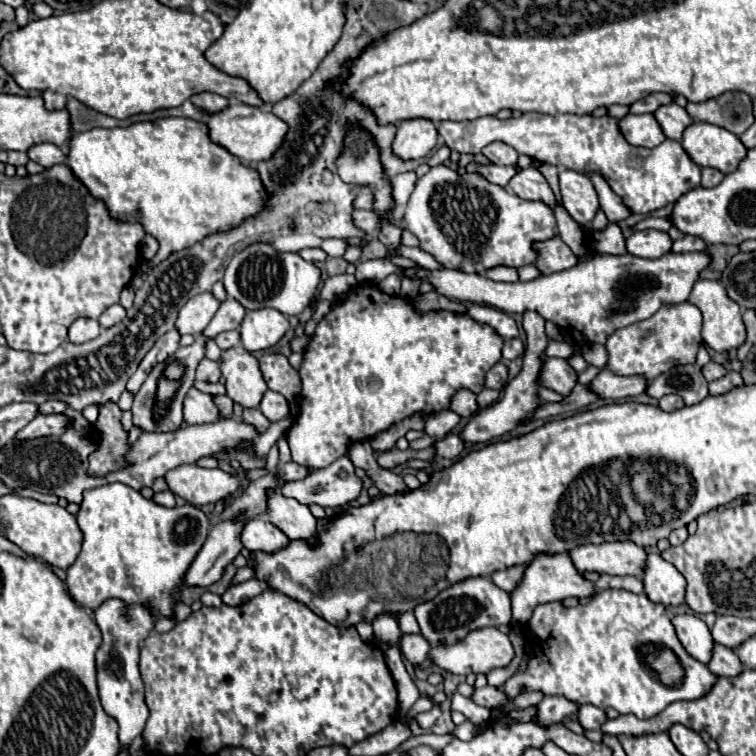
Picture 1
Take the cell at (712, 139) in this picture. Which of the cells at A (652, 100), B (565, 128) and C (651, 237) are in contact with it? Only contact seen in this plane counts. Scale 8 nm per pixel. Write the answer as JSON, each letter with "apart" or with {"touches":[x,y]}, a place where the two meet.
{"A":"apart","B":{"touches":[689,156]},"C":"apart"}

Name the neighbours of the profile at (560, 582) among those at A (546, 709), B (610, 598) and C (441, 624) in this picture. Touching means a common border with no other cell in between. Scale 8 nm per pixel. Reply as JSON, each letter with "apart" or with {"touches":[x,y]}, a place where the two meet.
{"A":"apart","B":{"touches":[540,604]},"C":{"touches":[511,608]}}

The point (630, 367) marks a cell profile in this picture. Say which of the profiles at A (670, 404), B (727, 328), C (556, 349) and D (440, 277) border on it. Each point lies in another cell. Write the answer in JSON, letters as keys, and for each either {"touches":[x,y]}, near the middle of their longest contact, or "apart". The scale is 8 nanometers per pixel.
{"A":"apart","B":{"touches":[702,319]},"C":"apart","D":{"touches":[644,319]}}

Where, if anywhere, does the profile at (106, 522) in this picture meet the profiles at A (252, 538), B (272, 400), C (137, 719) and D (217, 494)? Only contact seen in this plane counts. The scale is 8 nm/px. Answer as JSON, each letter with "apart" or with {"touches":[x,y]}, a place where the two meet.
{"A":"apart","B":"apart","C":{"touches":[126,604]},"D":{"touches":[194,505]}}

